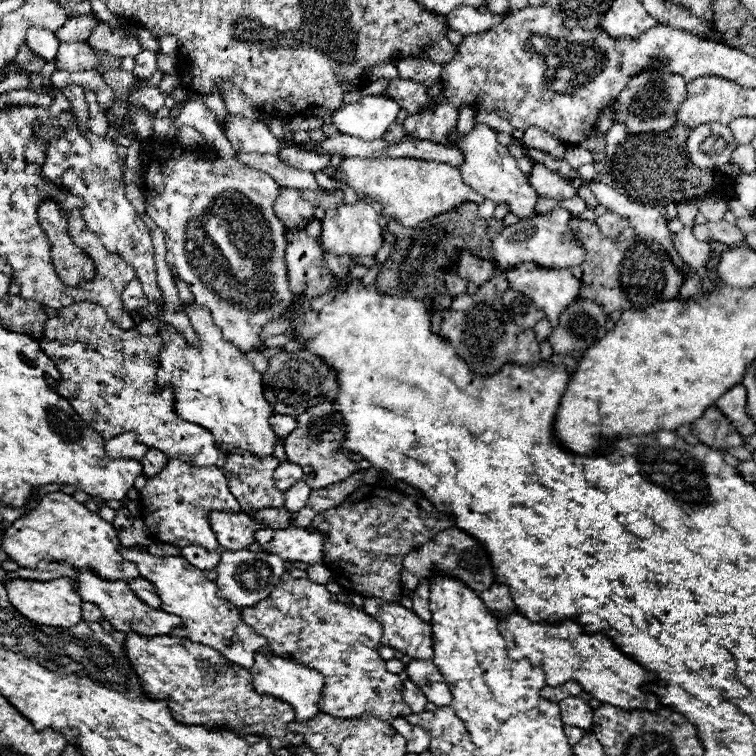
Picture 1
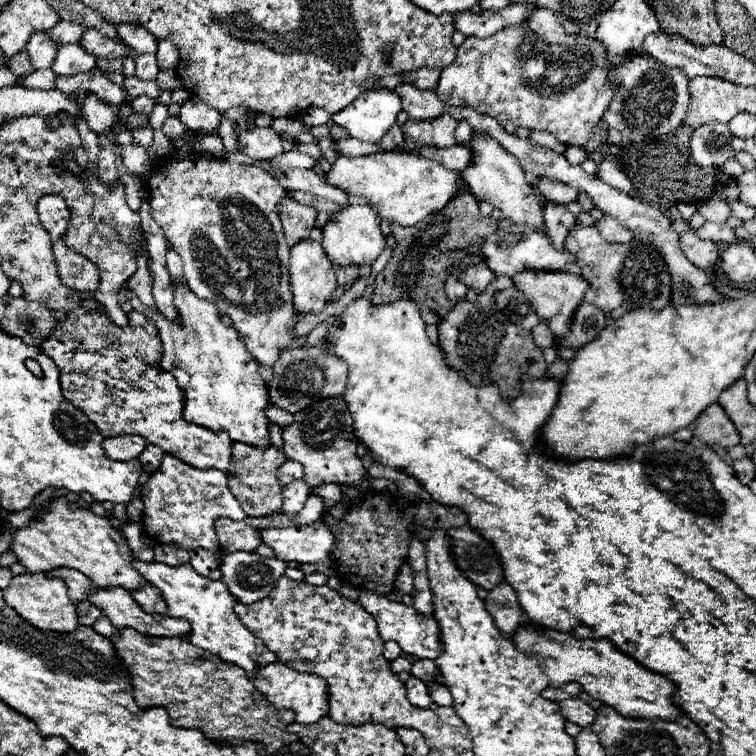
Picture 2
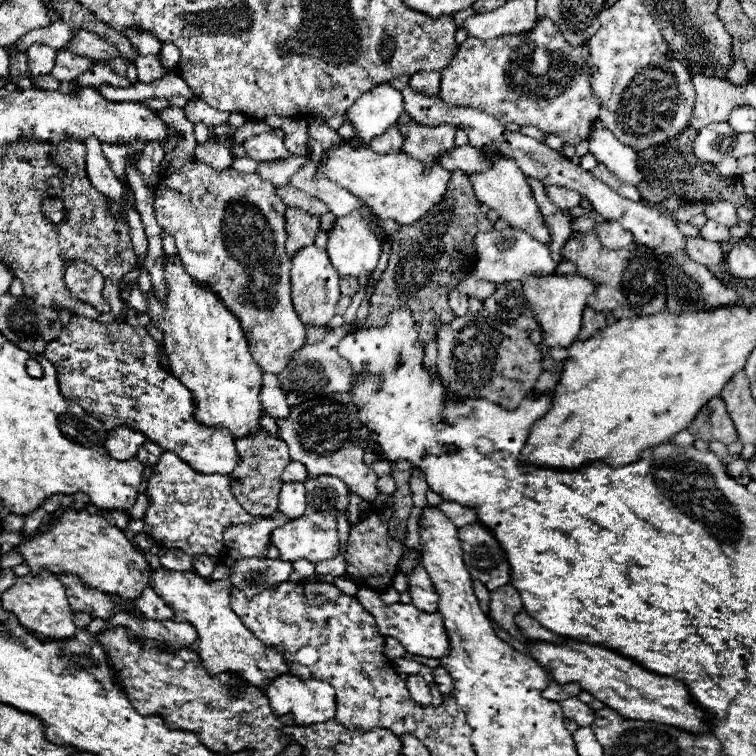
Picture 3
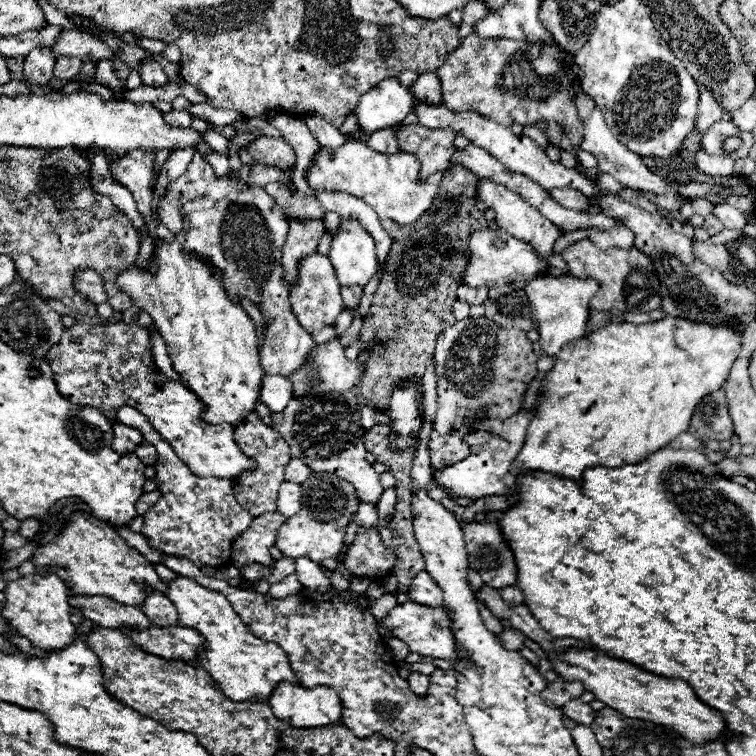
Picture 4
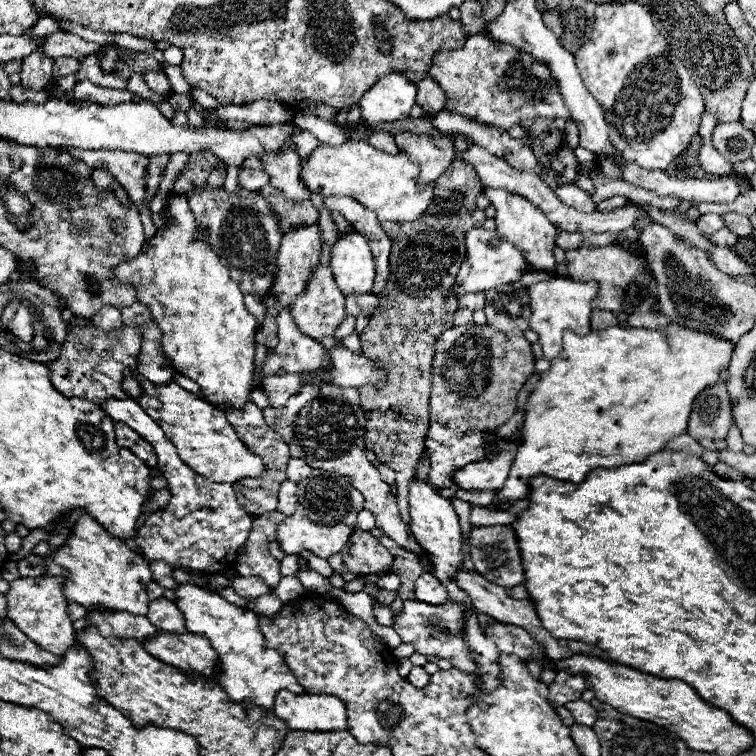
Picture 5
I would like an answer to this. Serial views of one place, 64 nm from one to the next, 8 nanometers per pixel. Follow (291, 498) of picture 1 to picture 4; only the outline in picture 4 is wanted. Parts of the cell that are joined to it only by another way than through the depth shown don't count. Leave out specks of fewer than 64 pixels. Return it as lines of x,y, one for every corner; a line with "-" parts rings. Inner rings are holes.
284,482
278,492
278,512
288,518
300,512
300,506
302,506
302,486
294,482

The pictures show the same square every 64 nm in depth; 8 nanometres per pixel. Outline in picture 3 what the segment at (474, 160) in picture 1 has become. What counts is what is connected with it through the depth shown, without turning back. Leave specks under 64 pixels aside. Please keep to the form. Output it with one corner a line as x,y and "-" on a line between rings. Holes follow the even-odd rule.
486,152
486,156
488,156
488,160
492,160
492,168
486,170
486,172
470,174
470,182
472,182
472,188
474,188
478,202
488,204
492,210
496,210
498,216
510,224
510,228
526,230
536,240
550,244
548,224
546,224
540,208
536,206
534,198
530,196
530,186
526,184
526,176
520,172
516,162
512,158
504,158
496,152

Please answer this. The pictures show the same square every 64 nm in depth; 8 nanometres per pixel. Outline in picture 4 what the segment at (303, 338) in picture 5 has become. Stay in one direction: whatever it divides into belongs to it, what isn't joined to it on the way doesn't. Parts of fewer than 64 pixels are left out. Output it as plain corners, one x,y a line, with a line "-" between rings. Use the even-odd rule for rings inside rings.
196,152
192,162
188,164
188,172
184,172
180,178
170,182
168,192
164,194
164,198
158,204
160,222
174,234
184,230
184,224
182,224
184,216
190,220
190,230
186,232
186,242
182,244
184,252
186,254
194,252
196,256
200,256
200,260
208,262
210,268
222,272
224,290
228,292
228,296
236,296
240,300
248,298
260,308
264,340
260,344
258,356
260,356
260,366
262,366
264,374
282,374
282,376
286,376
292,370
296,370
304,362
310,348
316,346
316,342
300,326
300,322
296,320
296,316
294,316
294,312
290,308
290,286
284,282
284,268
280,264
282,246
284,246
284,240
288,236
288,222
286,222
286,216
284,216
284,208
280,208
272,200
272,196
268,196
264,192
264,186
240,184
230,174
224,176
224,178
216,178
212,166
208,162
204,162
200,158
200,154

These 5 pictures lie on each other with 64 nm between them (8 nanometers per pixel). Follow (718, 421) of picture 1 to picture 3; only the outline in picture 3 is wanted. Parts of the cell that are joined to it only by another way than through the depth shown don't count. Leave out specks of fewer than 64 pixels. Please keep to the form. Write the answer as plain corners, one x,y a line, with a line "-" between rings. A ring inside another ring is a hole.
712,398
694,418
694,422
688,426
690,434
696,440
704,440
704,442
722,442
722,444
734,444
738,440
734,422
730,420
726,406
722,402
722,398

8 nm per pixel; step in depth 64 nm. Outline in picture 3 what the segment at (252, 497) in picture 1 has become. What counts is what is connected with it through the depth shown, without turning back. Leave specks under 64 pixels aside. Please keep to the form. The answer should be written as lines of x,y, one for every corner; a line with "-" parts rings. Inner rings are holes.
262,430
256,436
236,438
234,444
236,444
240,462
236,464
234,472
228,474
228,480
232,480
232,494
236,496
240,506
252,516
270,516
278,512
278,494
282,486
280,474
290,462
288,446
280,438
272,438
266,430

